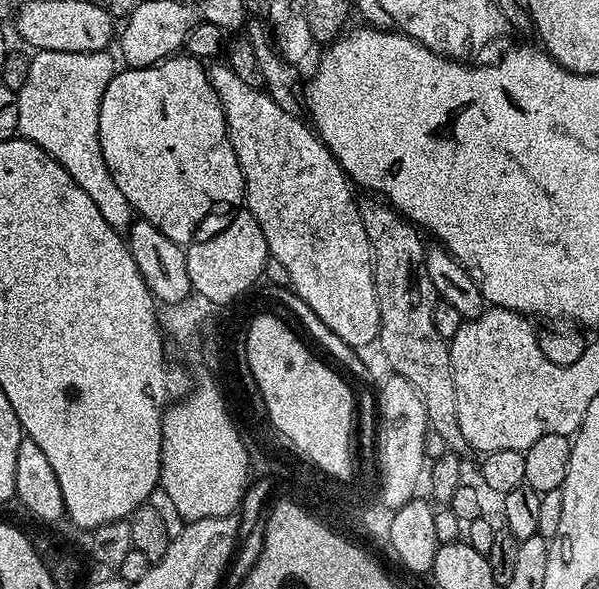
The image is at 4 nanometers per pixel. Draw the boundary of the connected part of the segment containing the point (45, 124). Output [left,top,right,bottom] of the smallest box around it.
[17,51,137,234]

